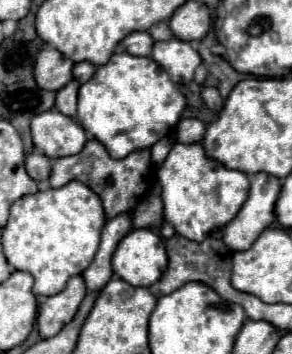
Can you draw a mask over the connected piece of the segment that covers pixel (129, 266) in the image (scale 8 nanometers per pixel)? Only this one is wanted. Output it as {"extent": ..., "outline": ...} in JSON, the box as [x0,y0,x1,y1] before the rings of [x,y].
{"extent":[112,229,168,287],"outline":[[[132,229],[112,257],[114,273],[134,287],[150,287],[168,267],[162,237],[152,229]]]}

